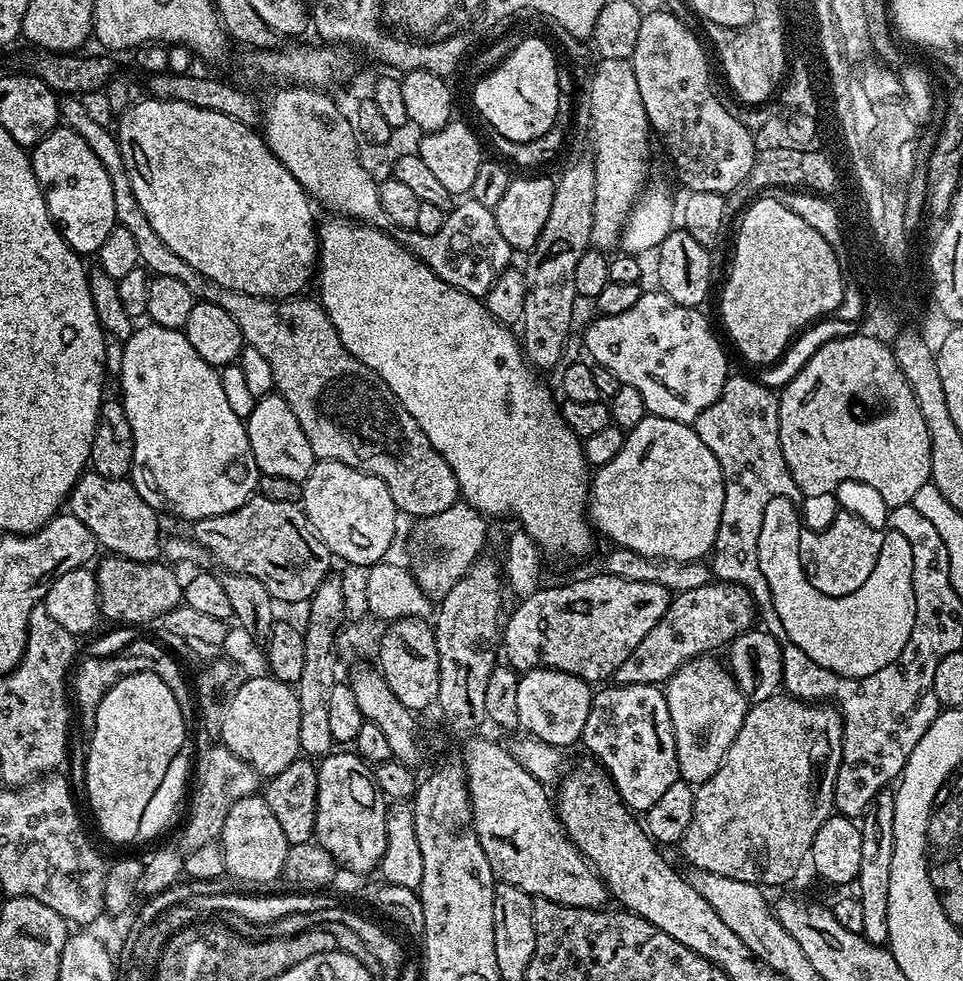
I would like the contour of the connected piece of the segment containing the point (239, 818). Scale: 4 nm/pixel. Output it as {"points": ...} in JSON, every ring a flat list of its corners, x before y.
{"points":[[255,794,238,798,226,814,218,839,224,855,224,871,231,879,245,885,268,884,271,880,281,879,285,871,285,856,288,853,288,839,282,834,282,826,274,819,270,806,266,806,263,795]]}

